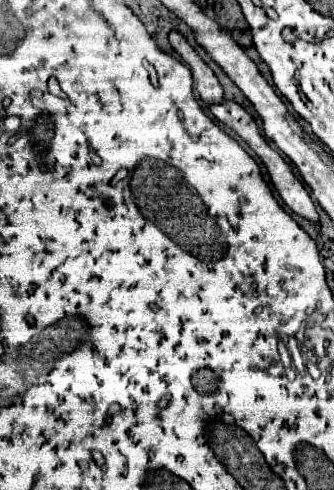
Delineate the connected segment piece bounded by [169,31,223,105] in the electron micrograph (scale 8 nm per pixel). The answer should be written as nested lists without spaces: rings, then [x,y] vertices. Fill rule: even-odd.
[[[171,31],[169,33],[169,43],[171,47],[181,55],[181,61],[185,65],[189,65],[191,69],[191,75],[193,75],[193,83],[195,83],[195,89],[199,93],[199,97],[207,103],[207,105],[213,105],[213,103],[221,103],[223,101],[223,87],[219,85],[215,73],[203,63],[203,59],[197,55],[197,51],[185,41],[185,37],[177,31]]]

